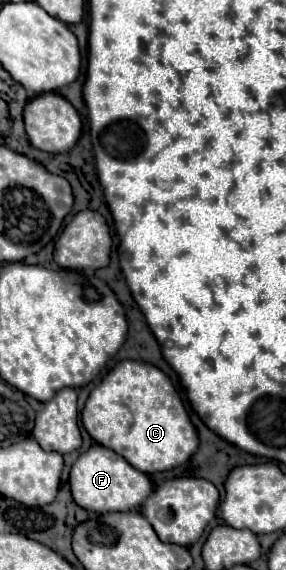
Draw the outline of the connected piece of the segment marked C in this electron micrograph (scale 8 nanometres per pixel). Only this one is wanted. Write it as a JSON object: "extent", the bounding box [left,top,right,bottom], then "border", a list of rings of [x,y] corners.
{"extent":[82,360,198,474],"border":[[[124,360],[90,392],[82,424],[102,446],[124,456],[136,470],[154,474],[184,464],[198,446],[198,434],[172,380],[154,364]]]}

